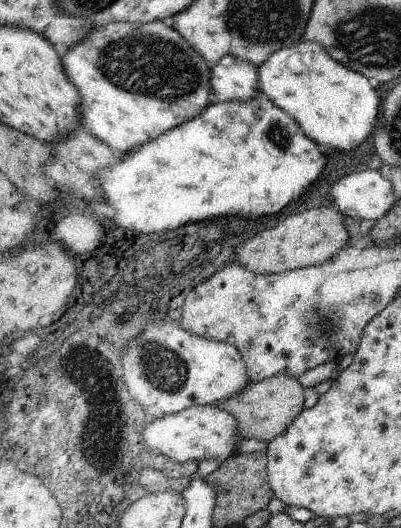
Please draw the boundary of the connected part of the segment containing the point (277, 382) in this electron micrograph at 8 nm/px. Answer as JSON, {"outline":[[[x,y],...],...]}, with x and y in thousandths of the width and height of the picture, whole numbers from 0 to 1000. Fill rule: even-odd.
{"outline":[[[696,708],[671,718],[626,723],[603,744],[539,769],[591,790],[599,830],[671,839],[691,826],[711,822],[731,795],[758,777],[758,761],[761,735],[748,729],[743,718]]]}

